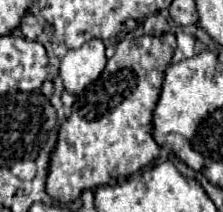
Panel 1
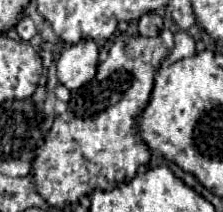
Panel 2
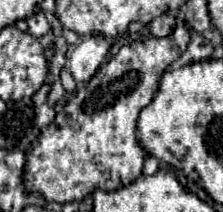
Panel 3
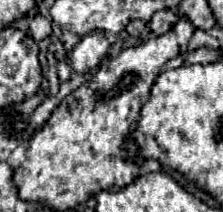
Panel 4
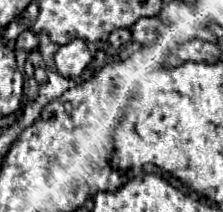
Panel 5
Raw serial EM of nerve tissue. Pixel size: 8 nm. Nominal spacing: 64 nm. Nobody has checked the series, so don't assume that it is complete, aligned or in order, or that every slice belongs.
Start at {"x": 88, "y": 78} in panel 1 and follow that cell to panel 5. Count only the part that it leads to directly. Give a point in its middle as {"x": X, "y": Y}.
{"x": 71, "y": 61}

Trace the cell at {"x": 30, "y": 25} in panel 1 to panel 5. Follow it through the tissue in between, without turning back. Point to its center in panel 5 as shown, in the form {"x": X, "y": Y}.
{"x": 28, "y": 41}

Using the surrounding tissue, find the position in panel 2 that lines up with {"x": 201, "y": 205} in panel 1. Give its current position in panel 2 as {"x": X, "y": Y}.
{"x": 199, "y": 203}

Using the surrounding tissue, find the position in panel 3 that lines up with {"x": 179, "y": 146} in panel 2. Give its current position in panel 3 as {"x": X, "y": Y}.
{"x": 186, "y": 147}

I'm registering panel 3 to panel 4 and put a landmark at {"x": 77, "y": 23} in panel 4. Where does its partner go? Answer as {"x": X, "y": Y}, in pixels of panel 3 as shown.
{"x": 77, "y": 24}

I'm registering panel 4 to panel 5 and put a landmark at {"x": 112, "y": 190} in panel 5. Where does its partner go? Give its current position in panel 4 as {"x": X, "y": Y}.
{"x": 116, "y": 190}

